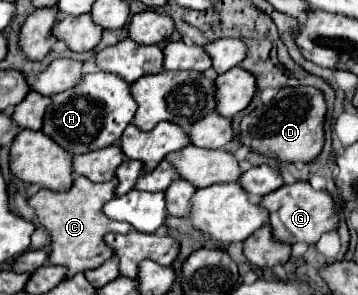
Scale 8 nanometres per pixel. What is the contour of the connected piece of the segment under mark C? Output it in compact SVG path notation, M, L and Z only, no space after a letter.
M77 177L73 187L65 193L57 193L51 189L39 189L31 199L29 205L35 209L41 225L51 235L51 253L49 261L53 265L67 267L67 277L73 277L77 273L97 269L101 267L111 255L111 247L105 243L105 235L109 231L117 233L129 233L131 225L125 221L111 221L103 213L103 205L115 197L117 179L105 181L105 183L93 183L87 177Z

